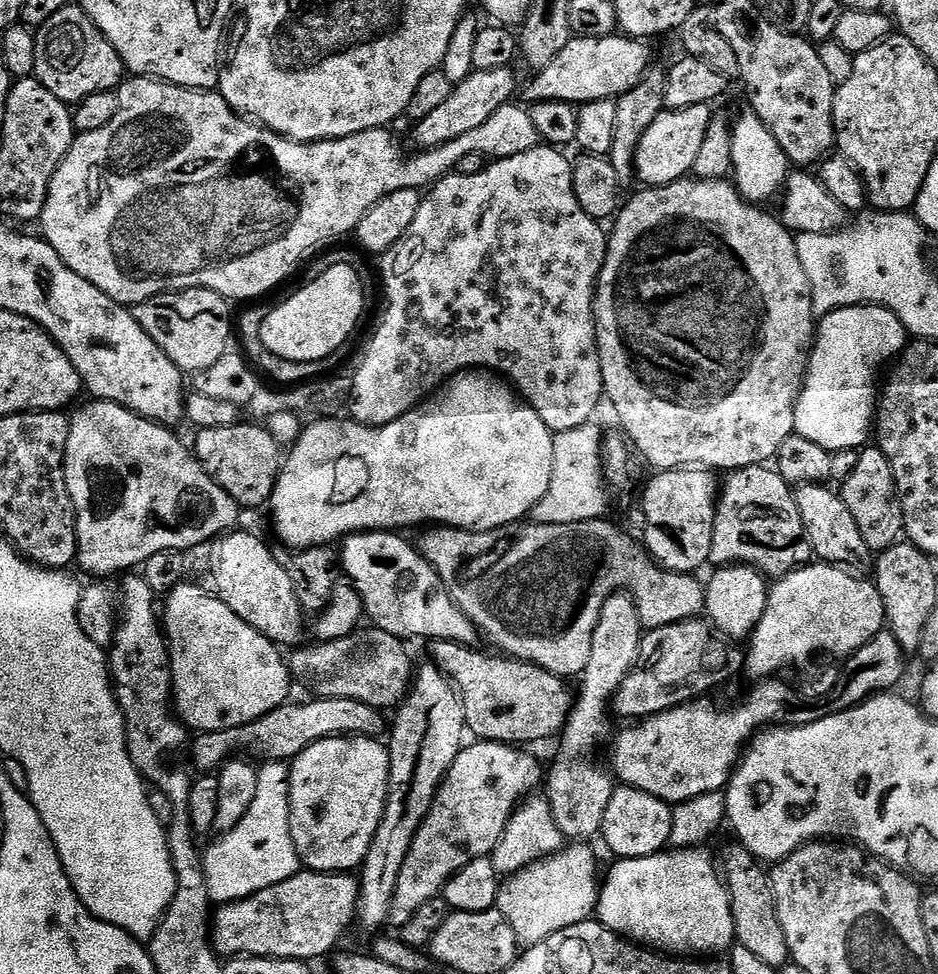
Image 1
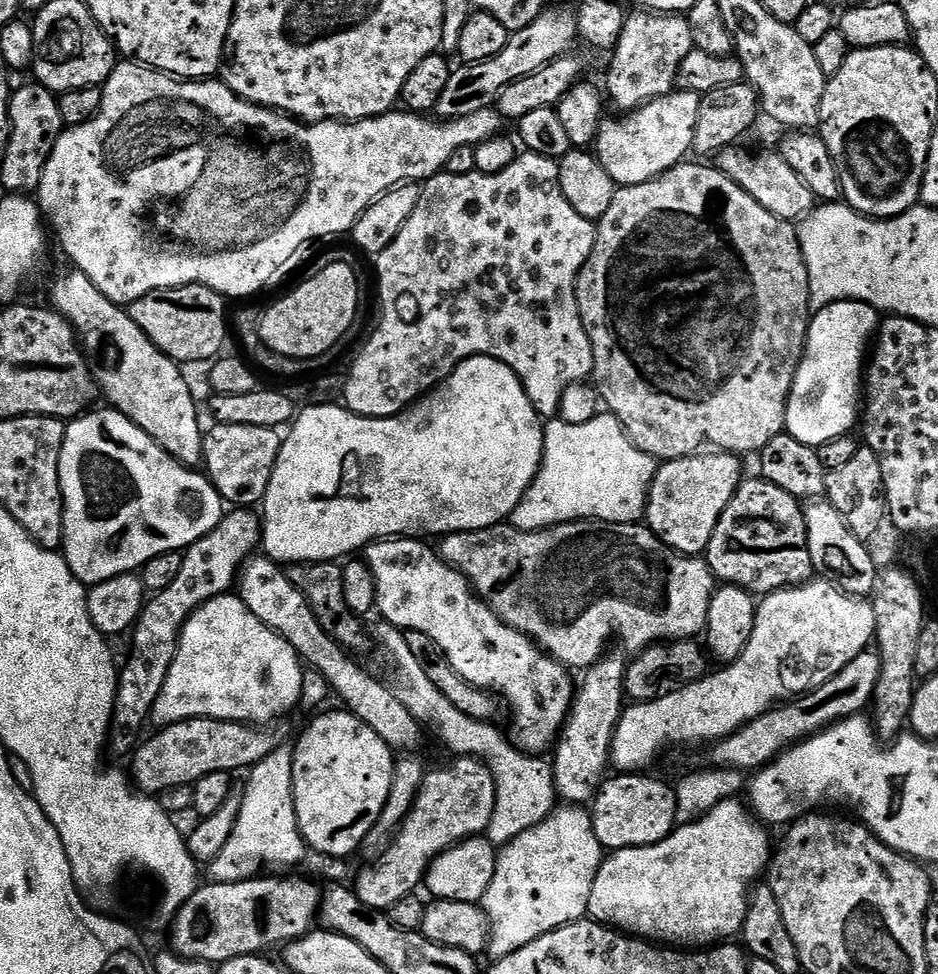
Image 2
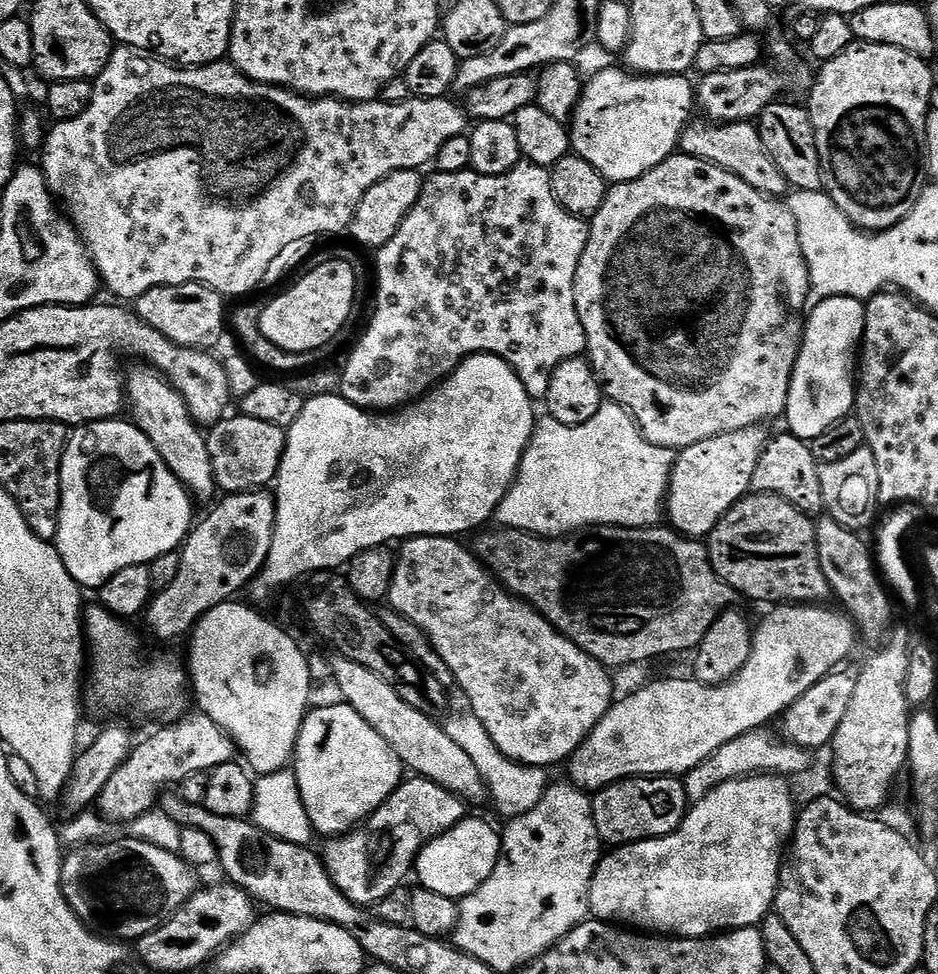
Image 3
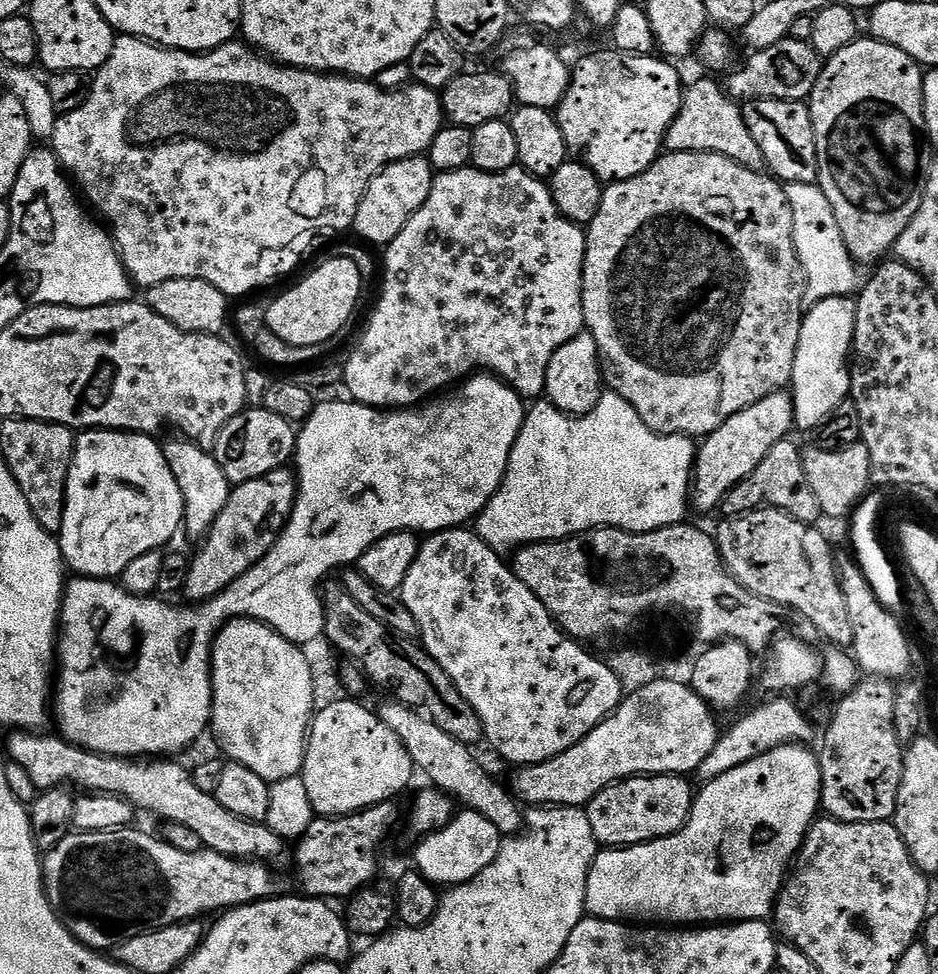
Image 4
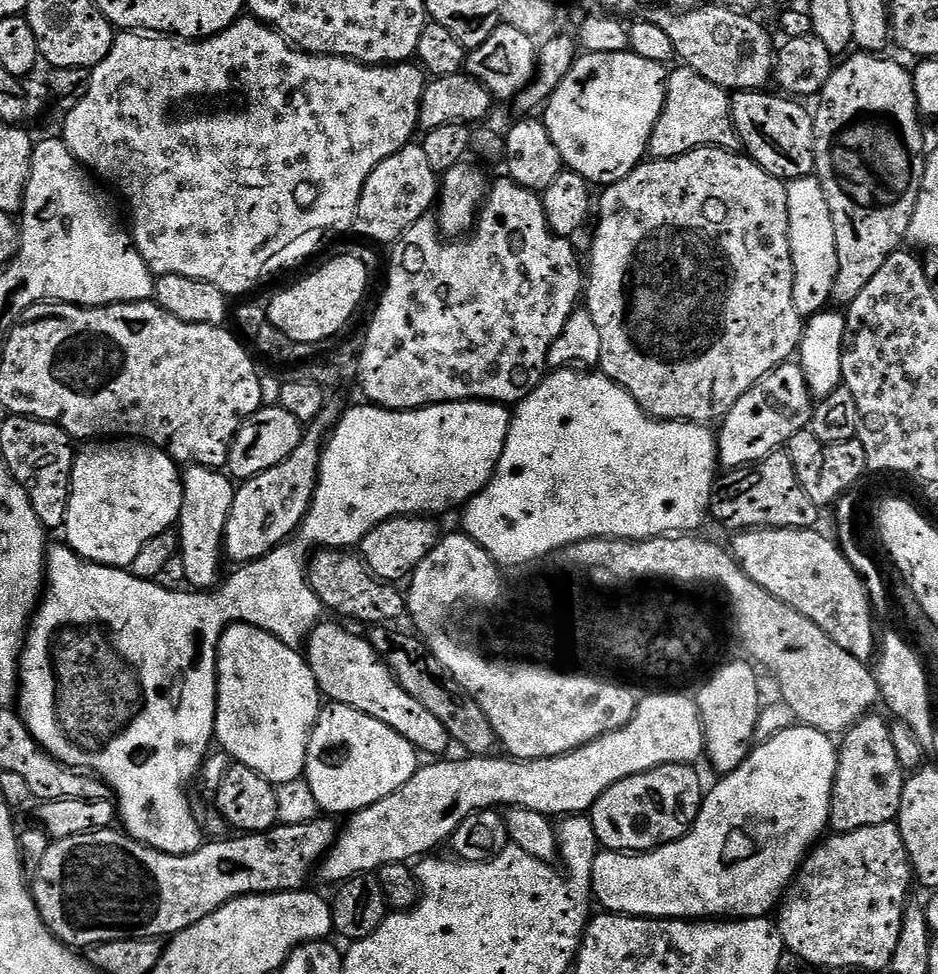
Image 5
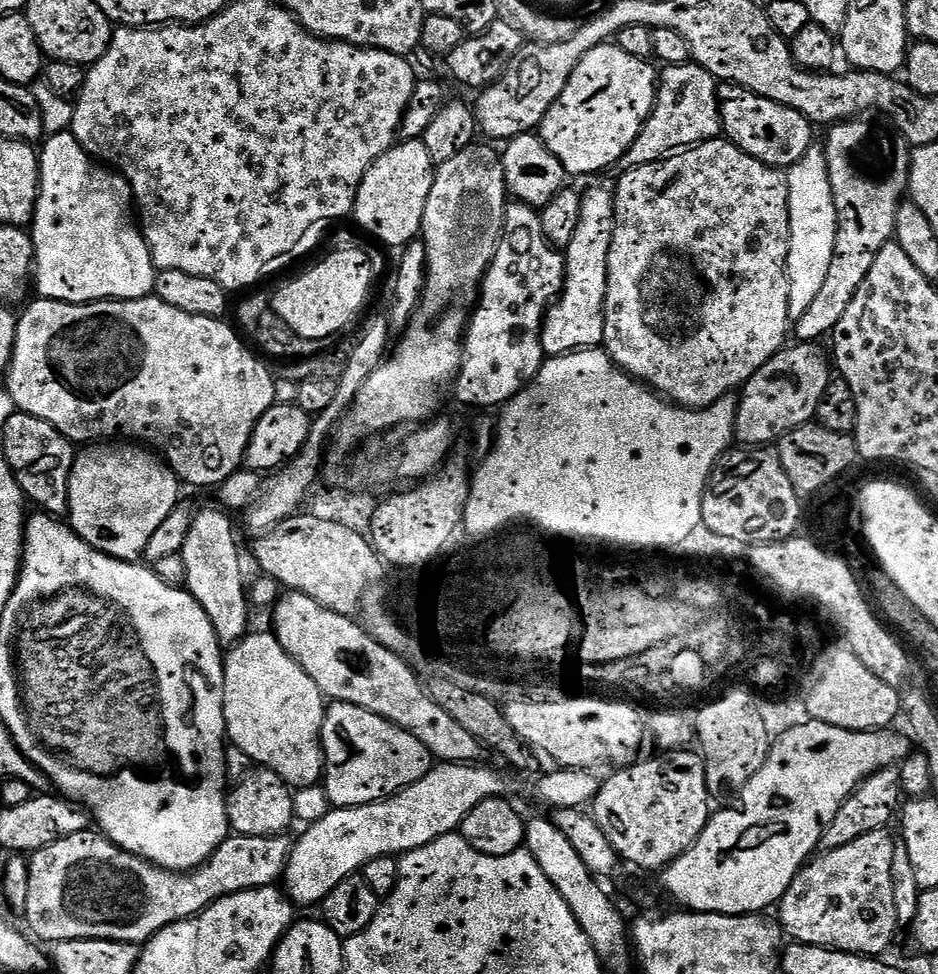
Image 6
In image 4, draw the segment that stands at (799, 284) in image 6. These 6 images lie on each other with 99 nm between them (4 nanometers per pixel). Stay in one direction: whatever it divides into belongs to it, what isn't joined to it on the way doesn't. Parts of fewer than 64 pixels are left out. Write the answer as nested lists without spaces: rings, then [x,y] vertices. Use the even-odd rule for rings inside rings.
[[[791,184],[785,187],[784,193],[794,214],[794,246],[804,271],[805,305],[811,306],[835,296],[851,297],[861,287],[861,269],[842,242],[826,194],[816,184]]]

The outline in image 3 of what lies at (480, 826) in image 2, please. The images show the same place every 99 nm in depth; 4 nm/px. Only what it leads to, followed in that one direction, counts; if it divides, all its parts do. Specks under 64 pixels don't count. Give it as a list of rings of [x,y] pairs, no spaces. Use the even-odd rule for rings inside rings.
[[[415,774],[401,779],[398,787],[368,815],[367,820],[356,825],[343,836],[333,836],[322,848],[324,868],[334,886],[361,906],[375,906],[405,883],[404,879],[416,867],[418,854],[434,838],[446,834],[458,822],[466,819],[466,805],[450,790]]]

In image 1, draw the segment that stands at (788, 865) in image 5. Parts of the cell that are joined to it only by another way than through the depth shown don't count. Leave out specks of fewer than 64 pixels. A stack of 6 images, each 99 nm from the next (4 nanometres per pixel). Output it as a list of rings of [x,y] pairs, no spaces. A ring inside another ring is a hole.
[[[673,847],[646,858],[617,859],[599,885],[595,919],[625,940],[676,958],[727,953],[736,938],[732,903],[717,861],[706,848]]]

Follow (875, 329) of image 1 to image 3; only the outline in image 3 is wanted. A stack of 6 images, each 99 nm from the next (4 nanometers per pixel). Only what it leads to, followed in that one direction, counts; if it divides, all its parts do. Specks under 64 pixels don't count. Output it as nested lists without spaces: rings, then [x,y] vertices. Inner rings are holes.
[[[849,296],[826,298],[807,313],[804,338],[788,395],[787,431],[811,442],[830,426],[853,415],[858,383],[858,349],[864,338],[865,301]]]

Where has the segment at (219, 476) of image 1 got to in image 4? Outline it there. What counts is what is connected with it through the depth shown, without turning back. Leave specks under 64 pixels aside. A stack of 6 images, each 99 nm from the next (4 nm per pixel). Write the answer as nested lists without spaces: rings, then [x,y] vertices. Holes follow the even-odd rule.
[[[248,406],[239,412],[218,434],[214,455],[218,466],[222,466],[222,474],[226,474],[229,484],[235,486],[245,484],[254,478],[262,478],[274,470],[285,467],[293,459],[296,450],[297,429],[286,418],[278,418],[278,414],[270,414],[263,406]]]

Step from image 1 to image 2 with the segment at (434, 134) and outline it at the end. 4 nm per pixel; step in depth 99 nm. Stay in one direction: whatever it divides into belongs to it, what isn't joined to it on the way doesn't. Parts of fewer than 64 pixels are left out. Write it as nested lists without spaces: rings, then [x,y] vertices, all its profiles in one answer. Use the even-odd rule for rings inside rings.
[[[564,4],[550,6],[530,26],[511,33],[502,46],[502,54],[494,54],[494,58],[474,62],[473,64],[461,63],[453,67],[450,82],[442,89],[438,97],[438,106],[434,112],[440,120],[456,120],[459,116],[474,114],[474,110],[482,110],[491,105],[510,82],[522,78],[526,74],[534,74],[534,70],[542,70],[550,62],[560,56],[567,56],[573,51],[572,47],[578,44],[578,22],[576,9]]]

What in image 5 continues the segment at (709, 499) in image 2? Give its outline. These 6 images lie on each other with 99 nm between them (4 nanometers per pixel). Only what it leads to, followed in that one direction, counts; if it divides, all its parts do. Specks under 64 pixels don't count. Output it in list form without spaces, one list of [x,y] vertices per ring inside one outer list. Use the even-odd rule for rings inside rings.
[[[789,362],[770,370],[770,374],[750,386],[750,390],[746,390],[746,394],[742,394],[742,398],[738,398],[738,402],[734,402],[732,409],[719,421],[716,438],[719,467],[724,470],[745,468],[747,464],[756,464],[772,452],[781,451],[790,442],[790,438],[794,438],[794,434],[805,431],[811,425],[813,407],[814,397],[799,363]]]

